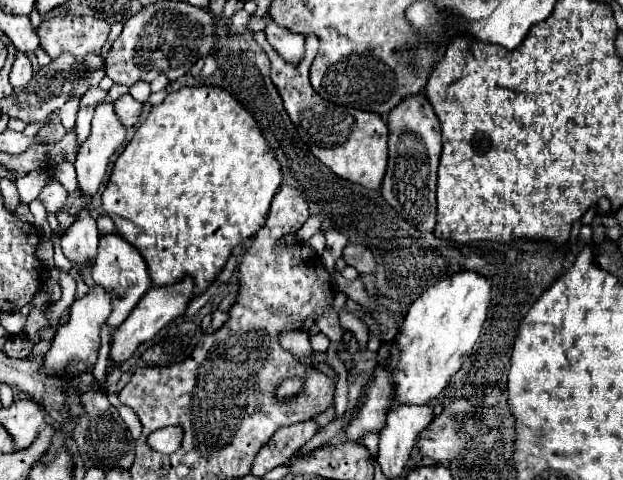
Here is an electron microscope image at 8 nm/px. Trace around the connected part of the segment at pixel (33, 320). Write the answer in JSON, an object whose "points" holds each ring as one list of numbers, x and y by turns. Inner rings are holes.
{"points":[[39,305,39,307,33,307,27,315,27,321,25,321,25,327,23,327,23,335,27,339,31,339,31,343,39,343,39,333,47,327,51,327,51,323,47,321,45,317,45,311,47,311,47,305]]}

